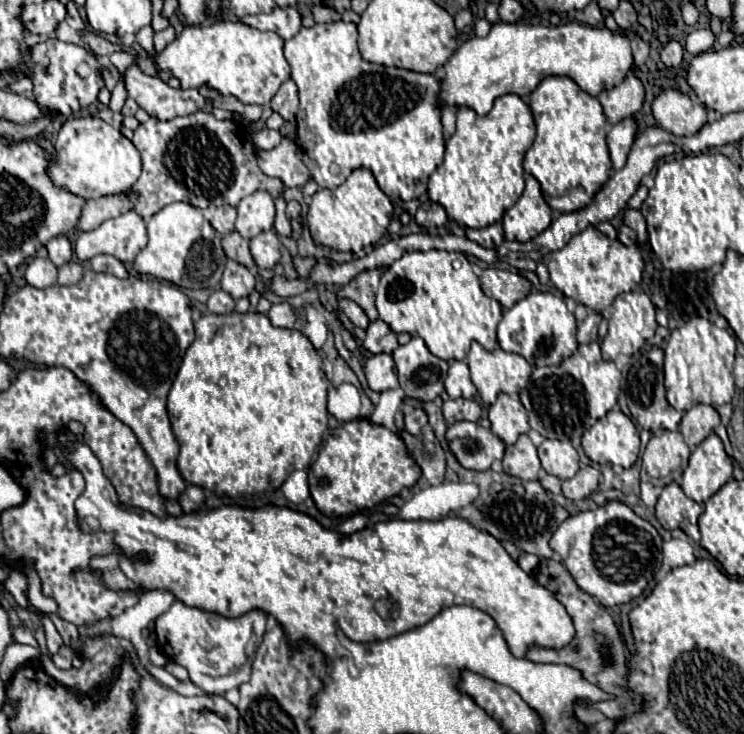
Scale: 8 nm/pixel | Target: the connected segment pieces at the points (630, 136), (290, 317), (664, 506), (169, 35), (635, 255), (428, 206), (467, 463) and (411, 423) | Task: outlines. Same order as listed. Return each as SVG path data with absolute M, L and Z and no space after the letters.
M624 118L622 122L618 122L610 128L608 148L610 148L614 170L620 170L626 164L634 138L636 138L636 120L634 118Z
M288 302L272 304L272 308L268 312L268 318L274 326L280 326L280 328L292 328L294 322L296 322L296 314L294 314L294 310Z
M672 482L662 490L655 507L658 522L670 531L676 528L684 530L688 524L696 524L702 512L704 512L704 504L690 500L676 482Z
M168 26L168 28L162 30L162 32L156 32L156 34L154 34L154 46L156 46L156 50L162 52L174 38L176 38L176 30L174 30L172 26Z
M594 226L572 236L572 240L556 252L542 258L550 270L552 284L568 298L588 306L590 310L604 312L612 306L614 298L622 292L636 290L642 282L644 260L638 246L624 246L620 240L610 240Z
M427 201L418 208L416 212L416 222L426 228L426 230L434 230L441 228L448 223L448 216L445 209L438 203Z
M462 420L462 422L448 426L446 440L450 444L450 450L458 458L458 462L470 470L488 470L494 460L500 460L504 456L504 442L500 438L496 438L490 430L482 428L478 422Z
M416 408L416 410L410 410L406 416L404 416L404 424L406 424L406 430L410 434L418 434L422 426L428 424L428 416L422 408Z

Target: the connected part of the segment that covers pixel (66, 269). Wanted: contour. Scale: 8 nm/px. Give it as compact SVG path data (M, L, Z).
M64 264L58 272L58 284L64 284L64 286L76 284L84 276L84 270L86 268L82 264Z

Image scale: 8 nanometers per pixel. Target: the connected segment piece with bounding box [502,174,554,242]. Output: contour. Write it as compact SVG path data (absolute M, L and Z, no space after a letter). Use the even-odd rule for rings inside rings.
M526 174L526 188L518 202L504 212L504 236L506 240L528 242L538 236L542 230L548 228L554 214L552 208L546 204L540 184L532 174Z

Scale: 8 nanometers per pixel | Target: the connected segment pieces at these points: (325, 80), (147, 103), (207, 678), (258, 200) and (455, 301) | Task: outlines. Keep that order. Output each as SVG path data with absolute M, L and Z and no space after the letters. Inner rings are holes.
M340 20L302 28L284 44L284 56L292 66L292 80L296 82L300 94L296 138L300 140L300 148L304 152L304 164L314 182L322 188L336 188L350 176L352 170L366 168L374 174L380 190L386 196L398 196L402 202L420 198L426 194L430 174L442 164L444 158L444 138L440 124L442 108L436 104L440 76L366 62L358 52L356 40L356 24Z
M132 64L124 72L124 86L128 90L128 96L138 102L140 108L144 108L150 116L156 116L160 120L172 120L176 116L188 116L196 110L200 110L206 104L206 98L200 96L198 90L176 90L168 86L158 76L142 74L142 70Z
M176 600L170 610L156 620L160 652L172 662L184 666L190 680L210 694L224 694L250 678L250 672L242 670L242 666L246 662L244 646L252 632L260 636L264 632L264 622L258 610L250 610L238 618L226 618L200 608L190 608Z
M254 192L240 200L236 230L250 240L260 232L274 228L274 198L268 192Z
M406 252L382 274L376 308L396 334L408 332L410 336L420 336L428 350L442 360L464 360L474 340L486 350L494 350L498 345L496 329L502 308L482 292L478 276L460 252Z

